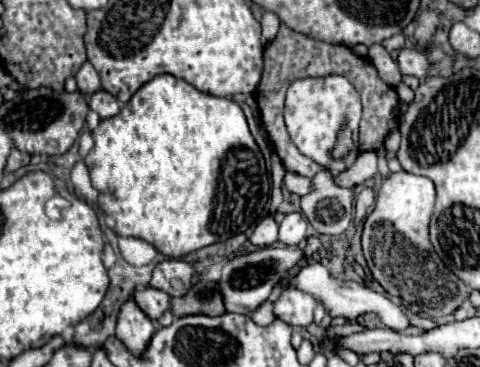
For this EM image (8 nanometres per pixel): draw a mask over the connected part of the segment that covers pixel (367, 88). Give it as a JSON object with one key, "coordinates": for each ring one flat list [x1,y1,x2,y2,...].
{"coordinates":[[280,24,276,38,270,44,266,44,266,48,264,48,264,74,262,74,262,80,260,80,254,96,256,96,256,102,258,102,260,114,262,114,262,124,268,130,268,136,270,136,274,148,276,148,276,154,280,156,284,168,288,172,308,176,308,178,312,178,316,172,326,170,326,168,316,164,312,158,300,154,298,148,292,144,292,140,286,132,286,126,284,126,282,108,284,108,286,88,290,86,290,82,294,82,298,78,320,78,320,76,344,76,344,78,350,80,350,84,362,96,364,124,360,124,360,136,358,136,358,150,360,152,378,150,380,146,384,146,390,132,398,130,400,98,398,98,396,90,392,86,388,86,378,76,378,70,372,66,372,62,368,58,354,54,346,46,332,46,332,44,326,44,326,42,320,44,318,40,312,40,312,38,298,34,298,32,290,30,288,26]]}

